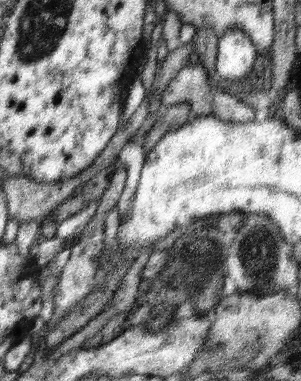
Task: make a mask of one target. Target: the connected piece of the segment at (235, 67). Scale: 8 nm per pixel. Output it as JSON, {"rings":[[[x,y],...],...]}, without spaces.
{"rings":[[[233,28],[217,42],[216,73],[219,79],[239,81],[246,77],[258,53],[245,30]]]}

